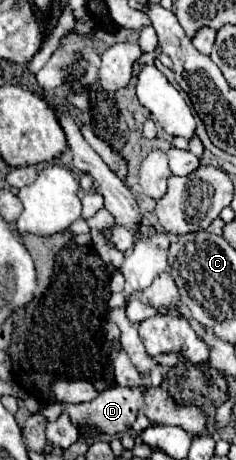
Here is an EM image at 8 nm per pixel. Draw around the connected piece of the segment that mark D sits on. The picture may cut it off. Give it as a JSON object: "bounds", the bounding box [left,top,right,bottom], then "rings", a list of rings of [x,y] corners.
{"bounds":[42,384,208,438],"rings":[[[166,384],[152,386],[152,388],[110,386],[110,388],[102,390],[90,402],[84,402],[84,404],[60,404],[60,402],[54,402],[48,408],[44,408],[42,414],[46,416],[46,420],[56,420],[60,416],[60,412],[64,412],[64,410],[70,414],[70,418],[74,420],[74,424],[78,428],[80,426],[90,426],[90,428],[98,428],[104,434],[120,434],[120,432],[130,430],[130,426],[134,424],[138,414],[144,414],[150,420],[150,424],[154,424],[154,426],[166,426],[166,424],[180,426],[192,438],[202,436],[206,432],[206,428],[208,428],[208,416],[198,406],[184,406],[184,404],[176,402],[174,396],[172,396],[172,390]]]}

